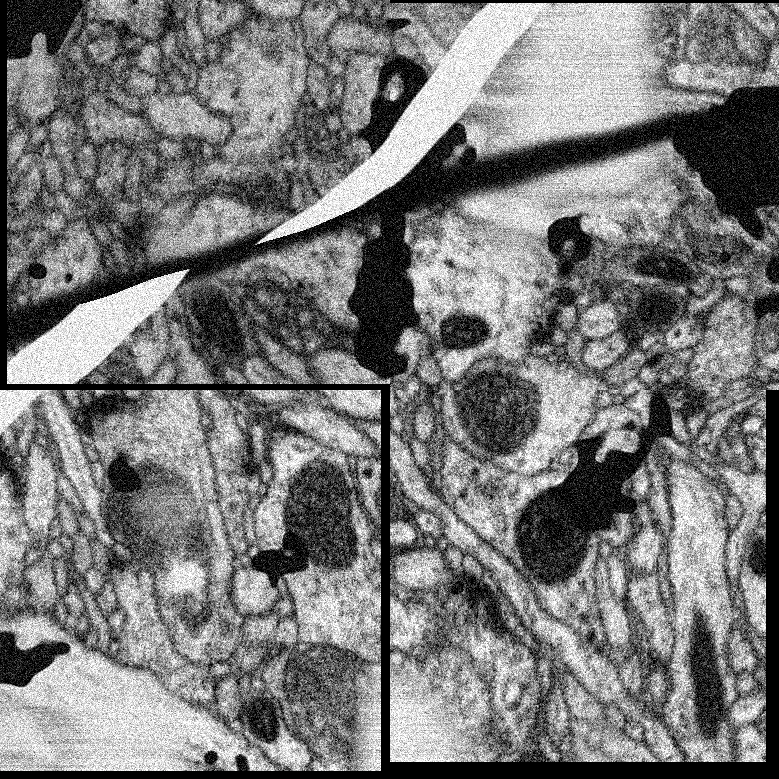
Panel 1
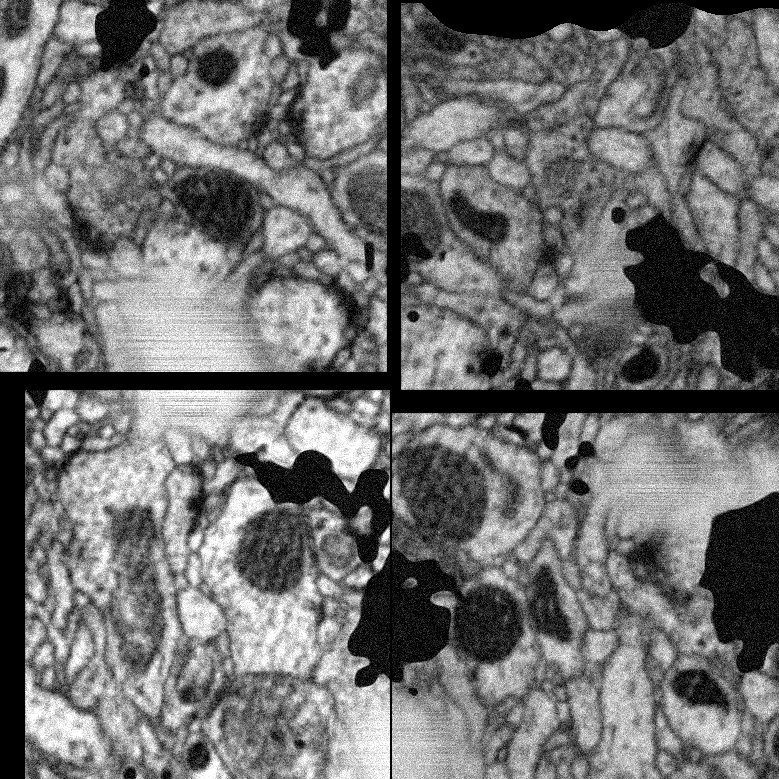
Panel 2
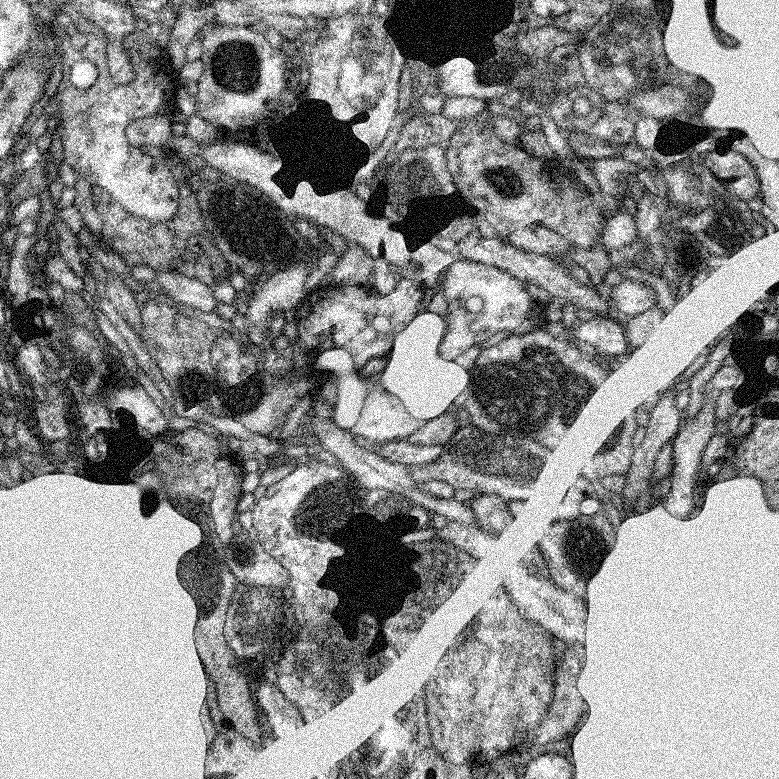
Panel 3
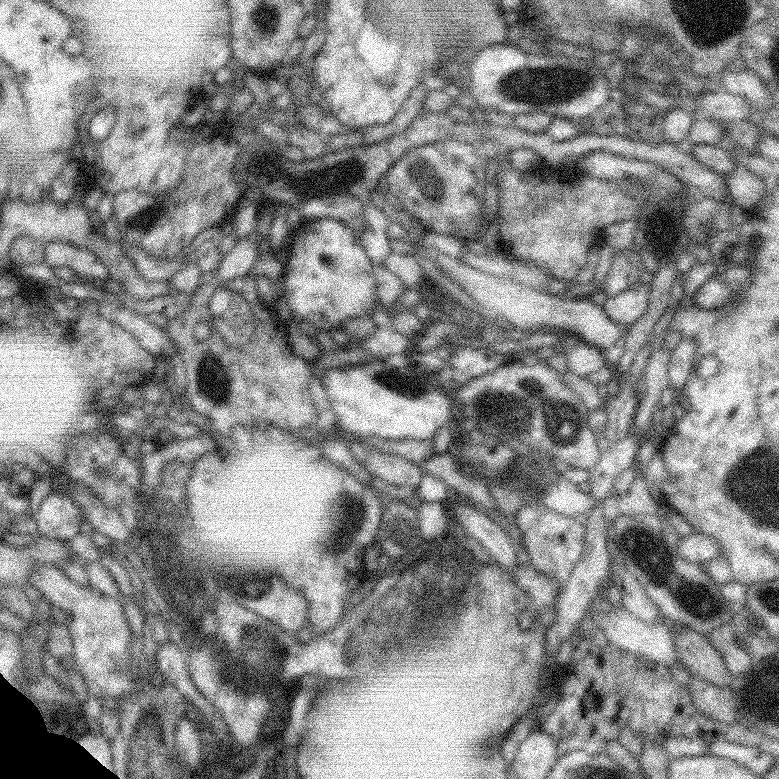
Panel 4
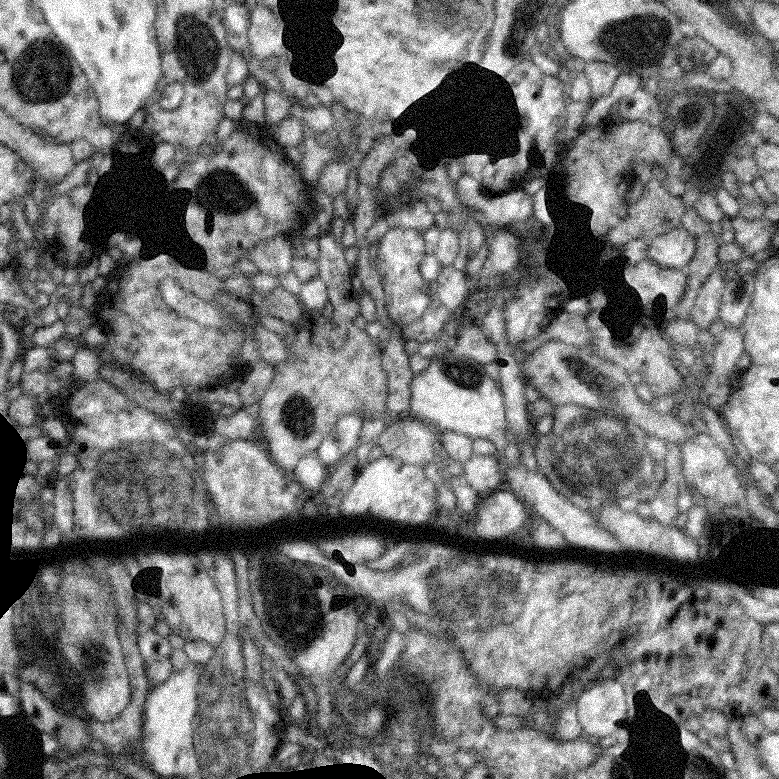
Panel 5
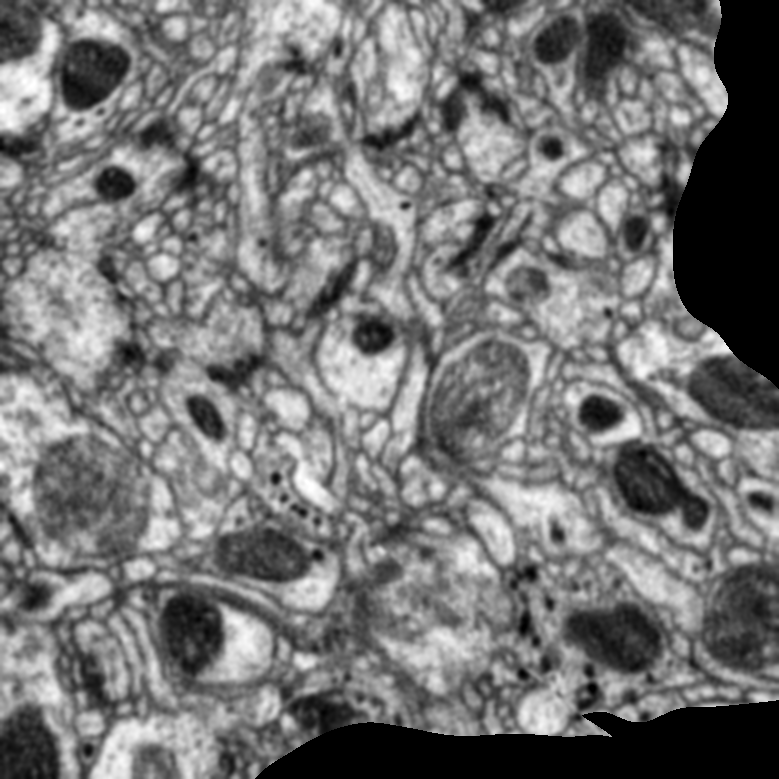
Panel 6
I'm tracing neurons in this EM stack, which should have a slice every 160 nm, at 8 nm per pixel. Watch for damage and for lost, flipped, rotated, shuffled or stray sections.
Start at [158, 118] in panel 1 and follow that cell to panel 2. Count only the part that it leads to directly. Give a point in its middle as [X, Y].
[301, 189]

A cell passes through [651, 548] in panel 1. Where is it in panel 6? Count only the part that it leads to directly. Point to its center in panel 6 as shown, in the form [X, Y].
[713, 443]

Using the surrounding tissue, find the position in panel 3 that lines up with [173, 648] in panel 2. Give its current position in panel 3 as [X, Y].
[230, 603]

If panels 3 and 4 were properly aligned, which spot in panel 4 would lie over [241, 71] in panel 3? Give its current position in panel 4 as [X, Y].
[269, 21]

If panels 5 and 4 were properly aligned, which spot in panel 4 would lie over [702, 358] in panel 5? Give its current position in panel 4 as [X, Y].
[643, 405]

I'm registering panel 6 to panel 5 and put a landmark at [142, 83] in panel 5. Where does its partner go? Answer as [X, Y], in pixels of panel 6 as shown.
[20, 106]

